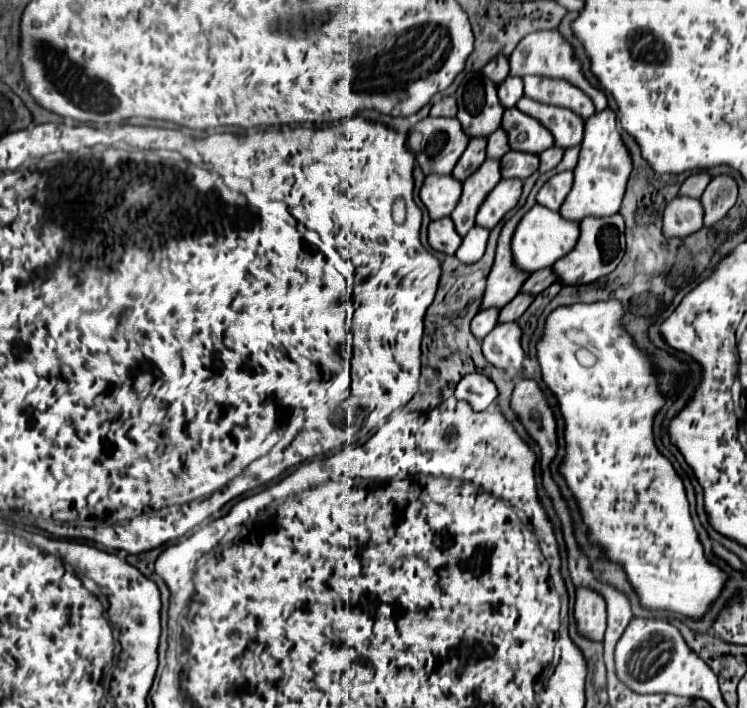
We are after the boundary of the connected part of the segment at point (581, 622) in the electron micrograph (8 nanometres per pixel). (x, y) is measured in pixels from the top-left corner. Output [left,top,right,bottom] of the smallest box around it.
[574,587,606,643]

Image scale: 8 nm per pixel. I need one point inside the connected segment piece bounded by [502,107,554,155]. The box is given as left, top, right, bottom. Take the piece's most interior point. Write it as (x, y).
(538, 138)

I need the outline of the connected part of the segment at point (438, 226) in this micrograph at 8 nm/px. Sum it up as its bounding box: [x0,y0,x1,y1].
[428,217,462,255]

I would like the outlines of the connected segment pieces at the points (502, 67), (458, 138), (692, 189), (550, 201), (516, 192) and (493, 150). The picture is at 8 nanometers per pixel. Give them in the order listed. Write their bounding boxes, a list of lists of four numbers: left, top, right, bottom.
[[482,57,508,85],[406,117,468,175],[678,173,710,199],[536,171,572,211],[476,179,522,229],[486,129,510,159]]

